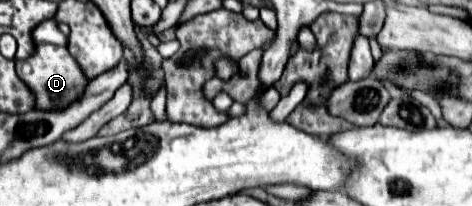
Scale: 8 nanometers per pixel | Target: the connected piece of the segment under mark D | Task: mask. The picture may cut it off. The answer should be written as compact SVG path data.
M39 44L37 52L31 58L19 62L19 78L23 78L23 82L27 82L27 86L31 86L31 90L35 92L35 98L37 98L35 108L39 110L59 110L69 106L83 94L89 82L81 74L77 62L65 50L65 46L55 48L53 44Z

